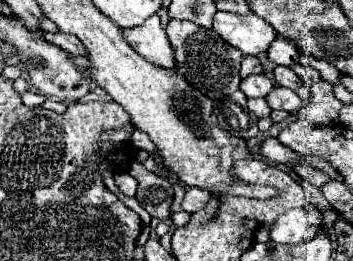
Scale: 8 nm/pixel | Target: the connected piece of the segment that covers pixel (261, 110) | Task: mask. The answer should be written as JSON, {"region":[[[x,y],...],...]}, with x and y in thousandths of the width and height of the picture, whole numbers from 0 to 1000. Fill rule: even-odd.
{"region":[[[697,379],[697,395],[703,395],[703,418],[714,433],[725,433],[725,448],[737,448],[737,456],[765,441],[765,410],[759,410],[759,395],[748,379]]]}

